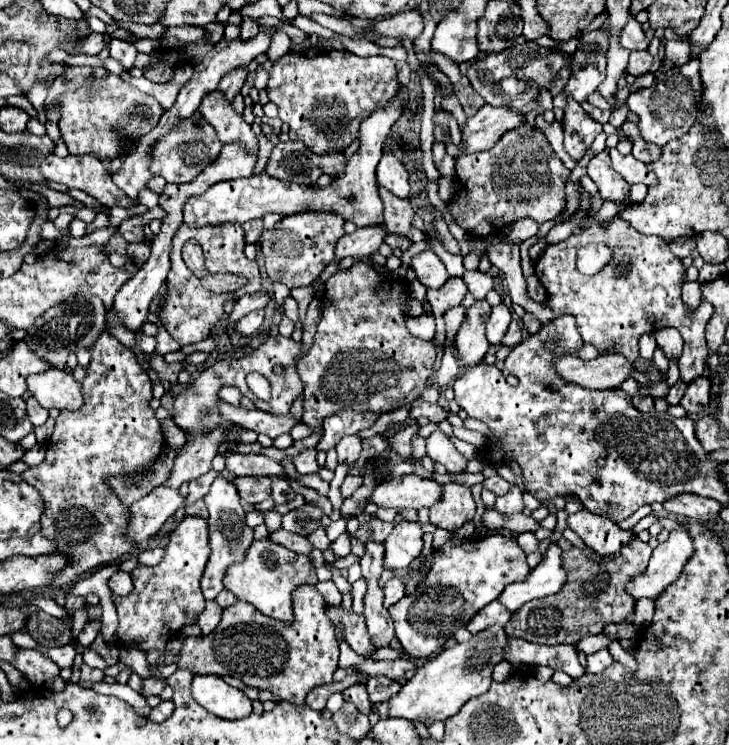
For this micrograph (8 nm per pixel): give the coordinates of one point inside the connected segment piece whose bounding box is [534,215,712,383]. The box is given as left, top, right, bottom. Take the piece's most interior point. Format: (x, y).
(638, 292)

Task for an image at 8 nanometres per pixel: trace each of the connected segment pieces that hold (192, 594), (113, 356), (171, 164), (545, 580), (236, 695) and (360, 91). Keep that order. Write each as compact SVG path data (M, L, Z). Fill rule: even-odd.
M184 517L184 521L172 531L170 543L166 547L164 559L156 567L138 565L130 575L134 589L128 597L114 597L118 609L118 637L120 643L130 649L160 649L160 665L170 665L176 655L166 655L164 647L170 637L174 637L184 625L196 623L196 617L204 609L204 597L200 589L200 577L204 565L210 557L208 541L208 521L202 517Z
M100 337L96 341L96 349L90 349L92 361L88 367L88 377L82 381L84 389L84 405L80 411L60 411L56 419L54 433L48 441L46 457L38 467L28 467L20 477L40 491L44 499L44 515L40 519L40 533L46 539L56 543L56 551L62 553L68 563L60 571L54 573L52 583L44 585L46 589L68 589L72 581L98 565L114 563L122 557L132 557L140 551L140 543L136 543L130 535L130 507L118 497L118 493L108 483L110 477L146 477L152 473L154 463L160 459L160 451L164 447L164 435L160 421L150 407L152 399L152 381L142 365L136 361L134 351L126 349L116 337Z
M196 111L188 121L184 121L184 125L180 125L180 129L176 129L176 133L168 133L168 137L164 137L160 145L156 145L156 153L152 159L152 173L162 175L168 183L188 183L194 181L204 171L204 167L214 163L220 151L222 143L216 135L216 129L212 129L212 125L208 125Z
M550 543L540 565L532 569L524 581L508 585L508 589L504 589L504 593L498 599L502 605L506 605L506 609L516 611L532 599L554 595L564 583L566 571L562 567L562 549L556 543Z
M194 675L192 697L206 711L222 719L242 719L252 713L250 699L216 675Z
M332 49L314 59L286 53L270 69L266 91L270 101L278 105L278 117L288 123L290 139L302 141L314 153L328 153L328 149L346 149L358 137L360 121L376 105L384 105L398 87L392 59L382 55L356 57ZM318 107L340 107L342 111L314 111Z

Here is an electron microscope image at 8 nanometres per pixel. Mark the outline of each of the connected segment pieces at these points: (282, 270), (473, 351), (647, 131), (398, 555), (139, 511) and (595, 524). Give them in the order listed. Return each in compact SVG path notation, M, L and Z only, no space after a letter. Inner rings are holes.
M302 213L284 217L260 237L260 241L264 241L264 261L268 277L272 281L284 283L288 289L310 285L326 269L326 265L334 261L336 241L342 235L344 217L336 213Z
M476 301L466 311L466 319L456 335L456 351L464 367L478 365L490 347L484 333L484 323L488 315L490 315L488 301Z
M692 59L682 67L674 67L656 75L654 83L648 89L630 93L626 105L640 117L640 135L646 143L664 147L670 139L684 135L696 121L698 103L702 99L704 85L700 79L700 61Z
M400 521L384 541L384 569L408 567L422 551L422 525L418 521Z
M168 485L156 487L152 493L132 503L132 533L140 537L140 543L148 541L184 503L186 497L180 489Z
M586 509L568 517L568 527L598 555L616 555L634 537L632 531L624 531L606 517L596 517Z

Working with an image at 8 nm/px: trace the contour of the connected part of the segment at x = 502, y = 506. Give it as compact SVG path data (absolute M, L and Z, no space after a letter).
M512 485L504 497L498 497L494 503L494 509L504 515L520 513L524 509L524 503L522 503L522 491L518 489L518 485Z

